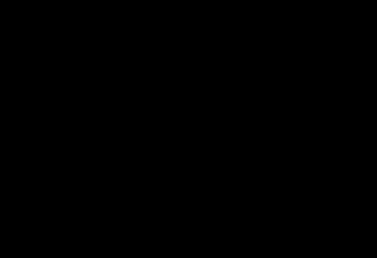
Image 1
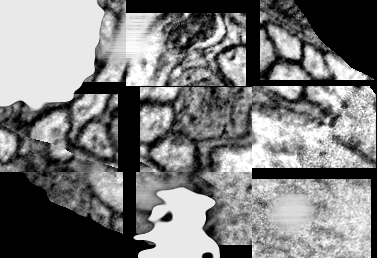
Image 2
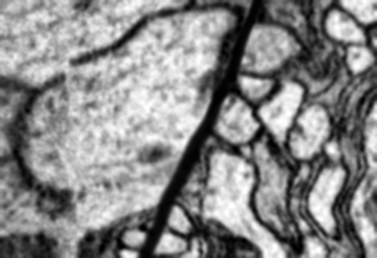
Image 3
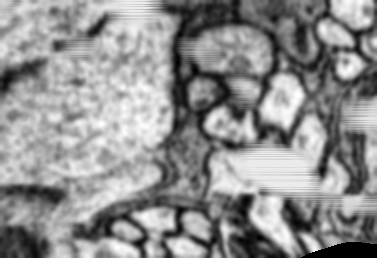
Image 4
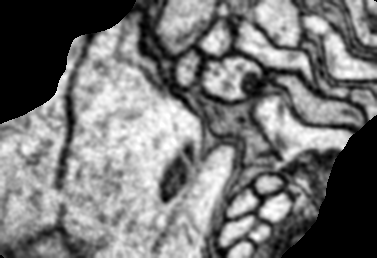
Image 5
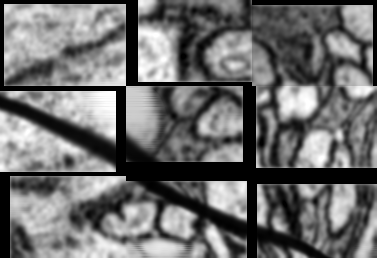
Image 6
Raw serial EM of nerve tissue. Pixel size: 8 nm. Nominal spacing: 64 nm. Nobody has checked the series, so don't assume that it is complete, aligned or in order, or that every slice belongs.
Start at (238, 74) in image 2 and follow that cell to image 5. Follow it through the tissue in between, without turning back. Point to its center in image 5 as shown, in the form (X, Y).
(266, 184)

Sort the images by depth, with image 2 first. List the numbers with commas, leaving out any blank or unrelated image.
2, 6, 4, 3, 5

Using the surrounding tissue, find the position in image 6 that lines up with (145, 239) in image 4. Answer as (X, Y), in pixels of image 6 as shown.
(127, 242)

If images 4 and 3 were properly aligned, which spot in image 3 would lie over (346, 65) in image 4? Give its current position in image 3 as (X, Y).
(352, 59)

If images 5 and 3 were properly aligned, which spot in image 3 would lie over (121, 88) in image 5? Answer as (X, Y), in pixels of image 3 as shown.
(194, 55)

